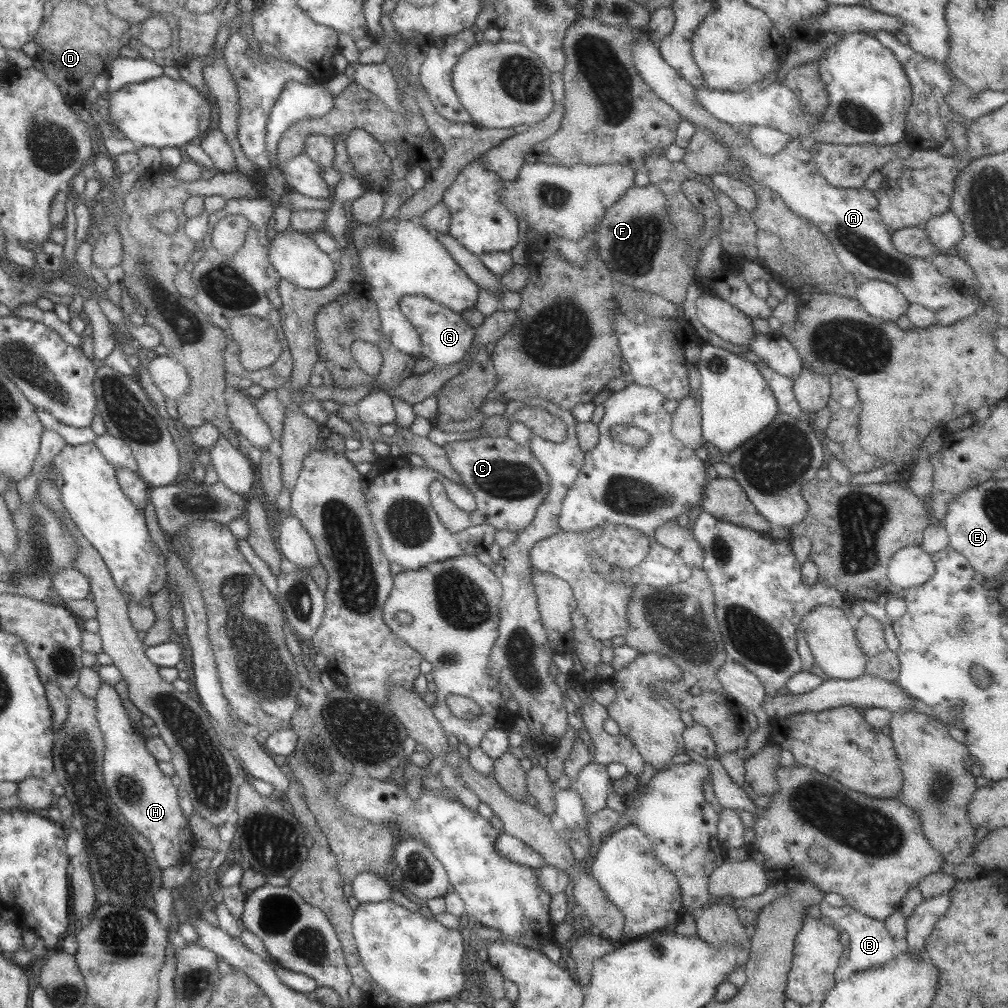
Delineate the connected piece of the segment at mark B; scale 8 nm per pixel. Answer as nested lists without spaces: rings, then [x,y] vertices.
[[[818,902],[820,913],[823,919],[829,922],[833,927],[838,930],[843,930],[847,933],[849,952],[848,960],[853,967],[853,974],[857,972],[864,972],[871,967],[879,967],[889,963],[889,960],[899,955],[893,938],[883,926],[882,920],[877,920],[861,914],[861,912],[851,908],[849,905],[843,905],[839,908],[829,906],[826,902]]]

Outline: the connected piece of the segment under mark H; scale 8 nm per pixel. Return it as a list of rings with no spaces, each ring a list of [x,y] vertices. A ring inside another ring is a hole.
[[[101,683],[99,690],[94,698],[96,705],[96,720],[99,731],[104,740],[104,756],[102,767],[102,776],[105,788],[109,793],[109,798],[118,808],[127,822],[131,823],[131,827],[140,835],[147,839],[147,843],[151,844],[153,860],[160,869],[169,866],[189,863],[189,855],[191,854],[195,841],[190,832],[188,820],[183,816],[180,810],[177,797],[177,788],[171,782],[171,777],[163,774],[157,767],[157,761],[147,751],[145,740],[141,732],[135,727],[131,728],[128,714],[121,704],[119,696],[110,685]]]

